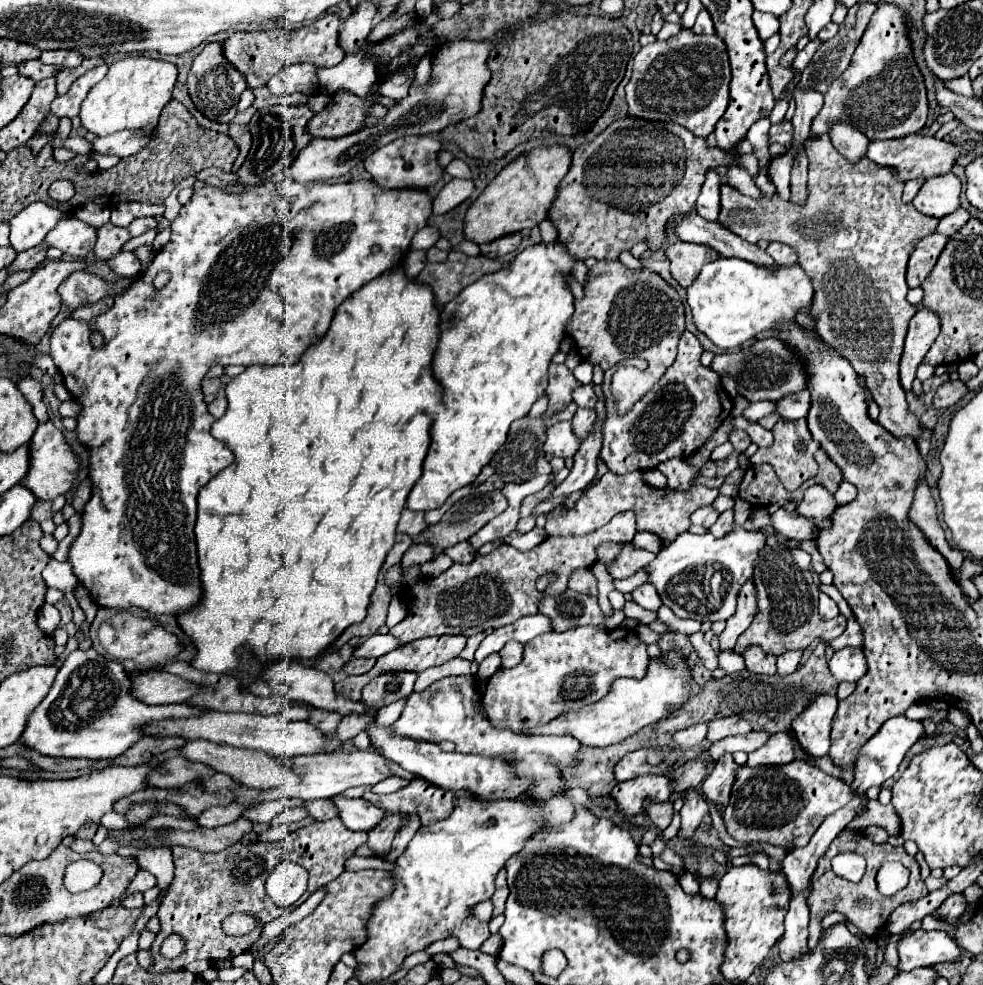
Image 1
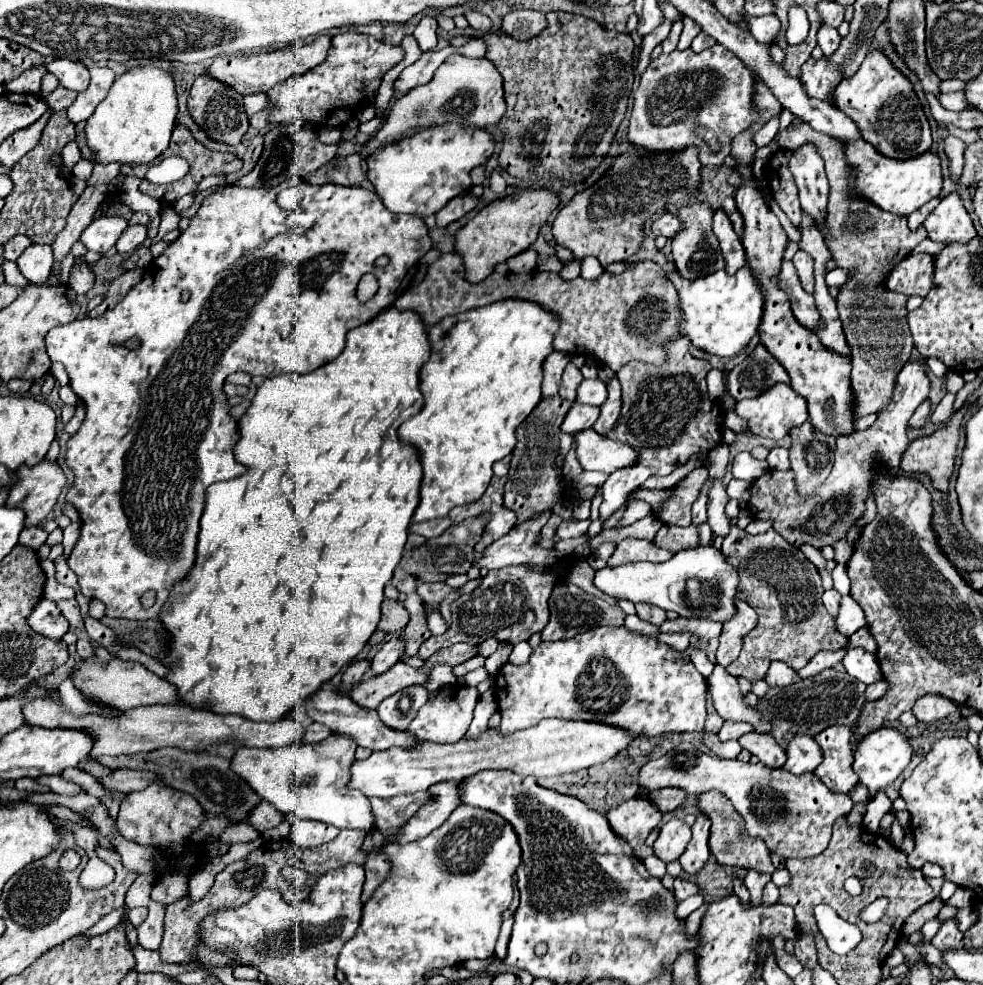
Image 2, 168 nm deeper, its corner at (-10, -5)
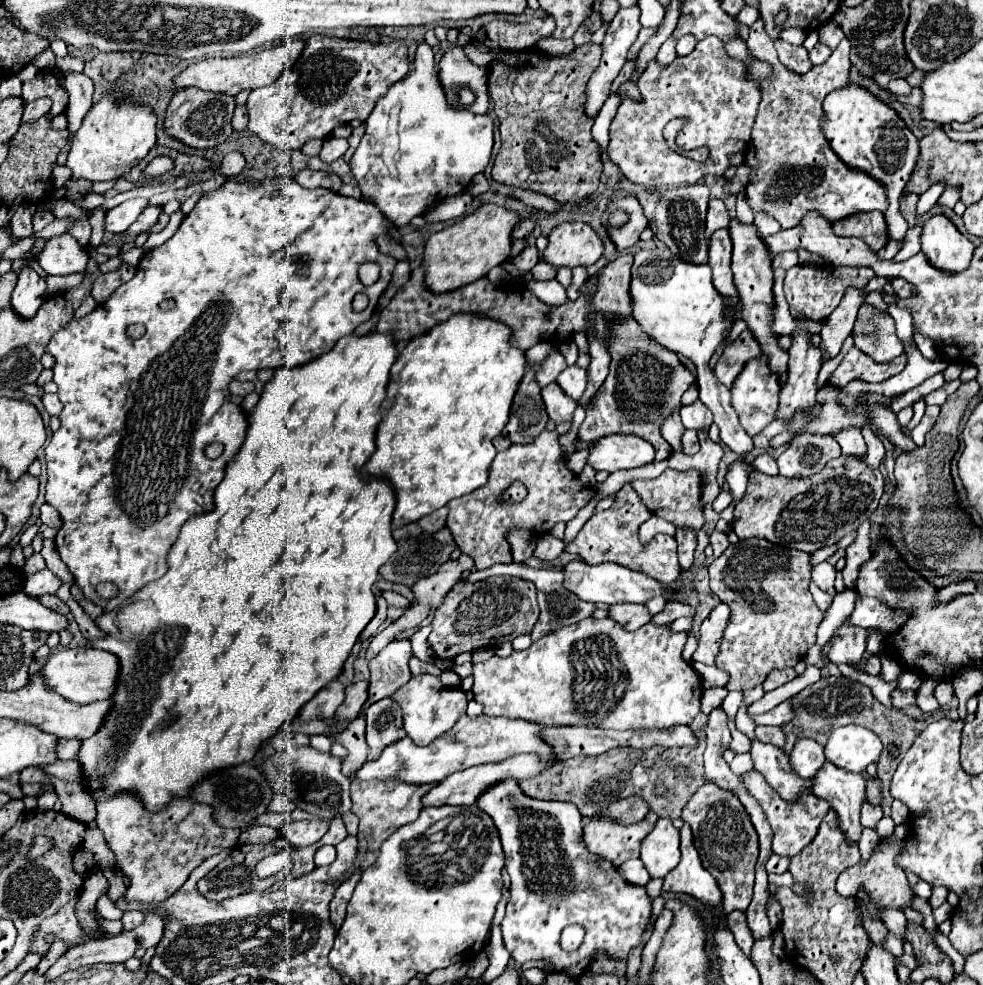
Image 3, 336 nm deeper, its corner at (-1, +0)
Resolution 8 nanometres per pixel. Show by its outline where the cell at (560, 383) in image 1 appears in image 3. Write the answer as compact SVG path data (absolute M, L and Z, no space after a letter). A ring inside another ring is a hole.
M553 352L541 366L541 370L537 372L537 382L539 386L547 386L547 384L553 384L557 380L557 376L567 368L565 364L565 358L559 354L559 352Z

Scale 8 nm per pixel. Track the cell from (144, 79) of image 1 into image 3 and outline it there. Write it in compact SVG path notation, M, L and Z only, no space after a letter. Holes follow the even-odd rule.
M113 84L107 94L83 118L81 128L71 138L67 166L73 170L71 178L87 178L91 182L121 178L135 164L139 164L157 142L157 114L143 102L121 96L119 86Z

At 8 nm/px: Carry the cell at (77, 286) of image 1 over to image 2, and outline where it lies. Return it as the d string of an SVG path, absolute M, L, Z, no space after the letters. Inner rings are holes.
M74 261L68 285L76 293L88 293L92 289L92 285L94 285L94 271L90 269L90 265L86 261Z

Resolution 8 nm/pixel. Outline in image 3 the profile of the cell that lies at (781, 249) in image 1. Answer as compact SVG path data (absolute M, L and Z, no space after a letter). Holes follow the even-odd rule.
M793 266L787 270L785 276L785 298L791 306L793 316L807 316L811 320L825 320L841 302L845 290L849 286L863 288L871 278L875 276L873 268L829 268L829 266L819 266L819 268L809 268L809 266Z

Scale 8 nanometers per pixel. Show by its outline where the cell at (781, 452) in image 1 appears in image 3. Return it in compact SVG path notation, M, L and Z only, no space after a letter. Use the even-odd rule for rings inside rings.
M801 432L793 436L787 450L777 458L779 474L787 478L803 478L823 470L823 466L841 454L841 446L833 436L817 436Z

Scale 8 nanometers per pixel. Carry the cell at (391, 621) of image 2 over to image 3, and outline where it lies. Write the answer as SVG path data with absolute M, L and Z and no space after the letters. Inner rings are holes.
M385 590L385 592L383 592L383 596L385 596L387 604L389 604L389 606L393 606L393 608L407 608L407 606L409 606L409 600L407 600L407 598L403 598L403 596L399 596L399 594L395 594L395 592Z

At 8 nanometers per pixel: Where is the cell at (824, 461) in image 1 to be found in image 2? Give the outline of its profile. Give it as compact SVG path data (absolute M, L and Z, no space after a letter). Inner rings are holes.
M908 361L904 365L904 369L896 377L896 385L894 385L894 393L890 397L890 405L886 405L886 409L880 409L876 413L874 425L870 429L866 429L866 431L838 437L838 441L836 441L836 461L834 461L832 473L822 483L822 487L816 489L814 495L802 497L796 491L794 473L790 469L788 471L766 471L750 487L748 509L750 509L752 517L754 519L762 519L762 521L772 521L774 531L778 531L794 547L812 545L814 549L822 549L826 545L834 545L840 539L846 539L850 527L864 515L864 511L866 511L866 499L872 497L870 487L872 487L872 479L874 479L874 469L882 467L882 469L890 471L892 475L896 475L896 471L900 469L900 457L902 457L902 453L904 453L904 449L908 445L908 437L906 437L908 419L912 417L912 413L916 411L916 407L928 397L928 391L930 391L930 381L928 381L928 377L924 373L924 365L918 363L918 361Z

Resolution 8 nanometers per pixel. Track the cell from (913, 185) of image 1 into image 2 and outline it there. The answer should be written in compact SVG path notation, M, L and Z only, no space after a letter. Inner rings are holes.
M932 199L932 201L928 201L924 207L920 207L918 211L914 211L914 213L908 217L908 227L910 227L910 229L922 227L924 221L926 221L926 217L934 211L934 205L938 205L938 199Z

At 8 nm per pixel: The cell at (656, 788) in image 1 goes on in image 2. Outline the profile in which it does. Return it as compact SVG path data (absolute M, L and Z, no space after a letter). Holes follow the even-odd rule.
M636 797L624 801L622 805L610 809L606 819L610 821L610 829L614 829L614 833L618 833L618 837L622 837L632 847L640 861L654 853L648 845L644 845L644 841L648 833L660 823L662 813L648 799Z

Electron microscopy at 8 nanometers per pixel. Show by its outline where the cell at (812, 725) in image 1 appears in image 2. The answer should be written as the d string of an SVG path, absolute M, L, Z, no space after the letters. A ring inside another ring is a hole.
M834 725L814 737L824 751L822 765L814 771L816 777L834 793L850 793L858 785L852 771L852 731L850 727Z

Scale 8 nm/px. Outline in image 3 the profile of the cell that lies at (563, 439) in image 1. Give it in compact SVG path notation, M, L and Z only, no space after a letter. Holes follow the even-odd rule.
M609 434L593 442L593 446L589 448L587 464L595 470L615 472L649 464L653 462L653 458L655 450L647 440L629 434Z

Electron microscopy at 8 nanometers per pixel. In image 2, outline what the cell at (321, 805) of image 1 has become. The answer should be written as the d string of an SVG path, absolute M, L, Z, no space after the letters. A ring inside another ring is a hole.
M302 819L296 825L292 825L290 839L296 841L296 845L302 849L310 849L310 847L318 847L318 845L332 841L338 833L340 833L338 827L330 827L320 821L304 821Z

